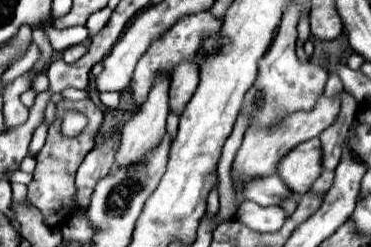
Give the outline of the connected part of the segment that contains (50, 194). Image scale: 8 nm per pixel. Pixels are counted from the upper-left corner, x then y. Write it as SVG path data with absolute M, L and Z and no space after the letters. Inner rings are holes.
M63 100L57 104L57 118L49 128L43 150L35 158L37 166L33 172L33 182L29 184L29 202L33 202L35 206L39 206L39 210L43 210L43 216L47 216L45 218L47 226L51 226L51 228L61 226L69 216L73 216L73 212L75 212L75 172L77 172L79 164L83 162L85 154L93 148L101 124L103 124L103 112L91 100L81 100L81 102ZM67 106L81 110L89 118L83 132L75 138L67 138L61 132L61 122L63 122L63 114L67 112Z

